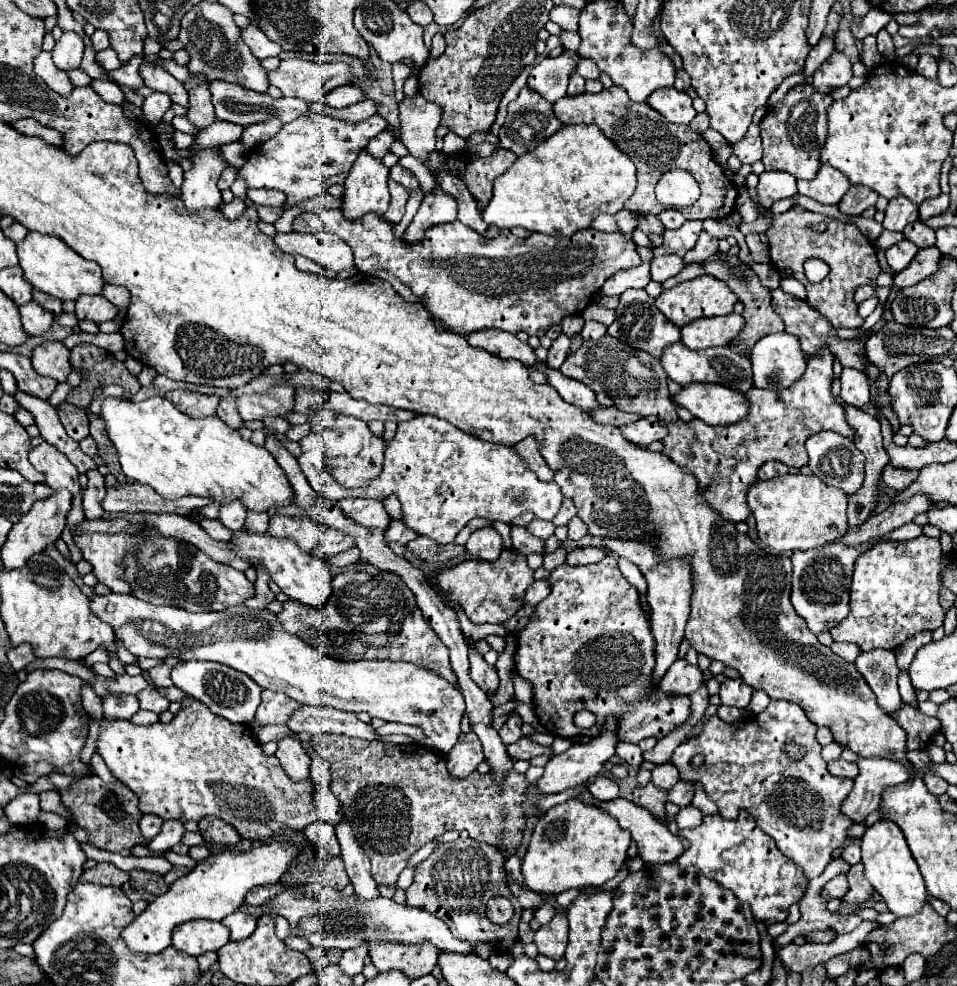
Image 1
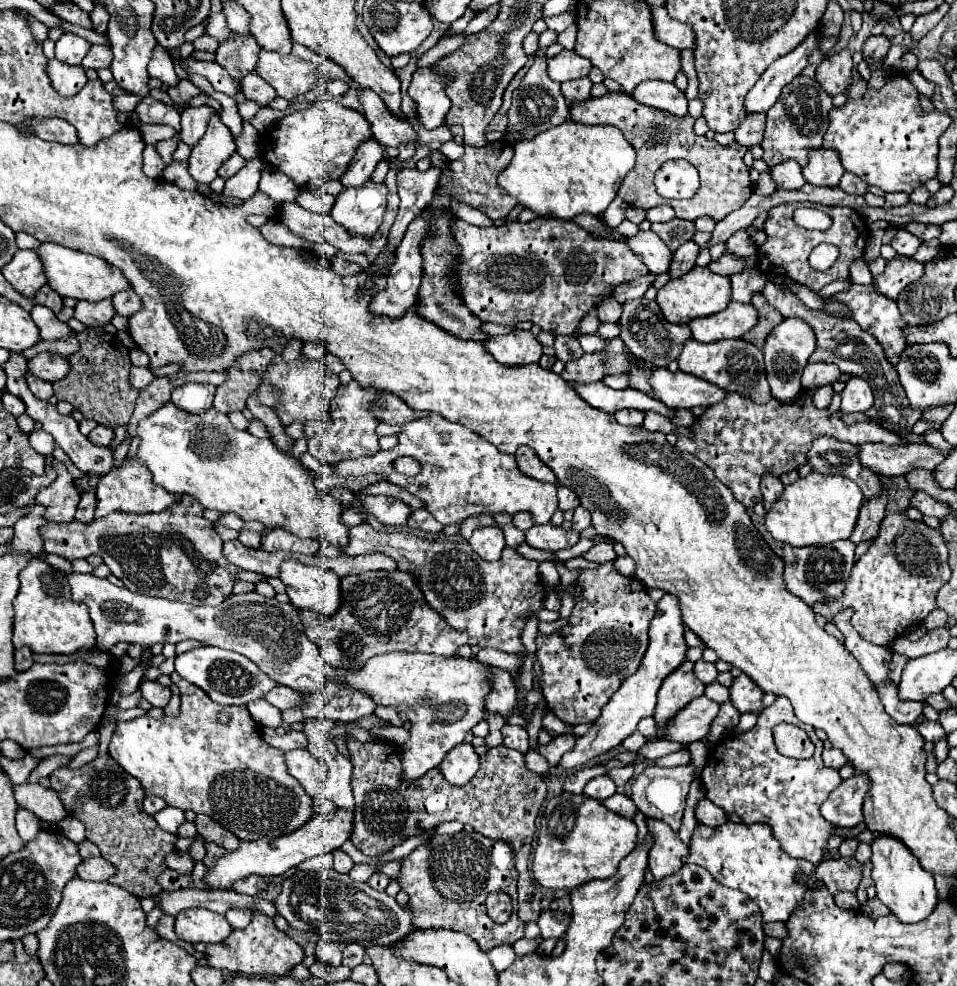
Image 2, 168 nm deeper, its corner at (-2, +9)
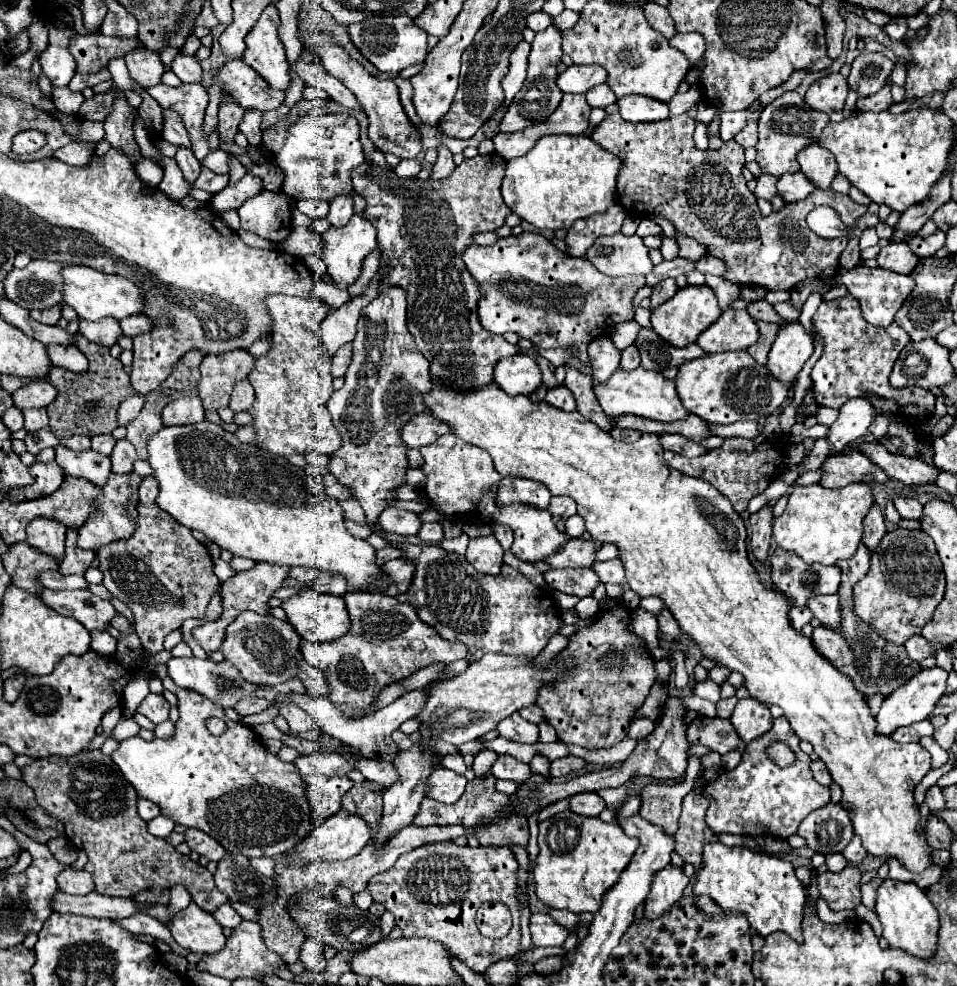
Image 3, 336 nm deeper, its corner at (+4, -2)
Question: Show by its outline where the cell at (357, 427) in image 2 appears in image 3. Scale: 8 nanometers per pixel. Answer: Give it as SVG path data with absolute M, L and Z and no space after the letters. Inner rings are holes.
M388 286L384 292L380 292L364 310L362 310L362 316L360 316L360 322L358 322L358 334L356 334L356 338L354 338L354 342L352 342L352 362L350 362L350 366L348 366L348 372L346 372L346 384L340 388L340 390L336 390L332 396L330 396L330 400L328 400L328 410L330 410L330 414L332 414L332 422L334 422L334 426L336 426L336 430L340 432L340 436L342 436L342 446L334 452L334 454L330 454L330 462L328 462L328 470L330 470L330 474L340 482L340 484L344 484L344 486L348 486L350 488L350 492L352 492L352 496L360 502L360 506L364 508L364 512L366 512L366 516L368 516L368 522L372 524L372 526L376 526L376 532L380 534L380 536L384 536L384 532L382 530L378 530L378 524L376 524L376 520L378 520L378 512L382 512L384 508L386 508L386 502L390 502L390 500L394 500L392 498L392 494L390 494L390 490L392 488L396 488L396 486L400 486L400 484L404 484L404 470L408 468L408 460L406 460L406 444L400 440L400 428L402 428L402 422L406 422L406 418L410 418L410 416L414 416L414 414L420 414L422 410L424 410L424 406L422 406L422 390L430 390L430 362L418 352L418 348L414 346L414 336L408 332L408 326L406 326L406 290L402 290L400 286Z

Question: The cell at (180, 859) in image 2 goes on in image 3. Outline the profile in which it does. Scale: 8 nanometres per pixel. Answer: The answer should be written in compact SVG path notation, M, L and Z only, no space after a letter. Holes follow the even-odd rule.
M182 884L172 886L172 890L170 890L170 912L172 912L172 914L176 914L178 910L186 908L190 902L192 902L190 892L188 892Z

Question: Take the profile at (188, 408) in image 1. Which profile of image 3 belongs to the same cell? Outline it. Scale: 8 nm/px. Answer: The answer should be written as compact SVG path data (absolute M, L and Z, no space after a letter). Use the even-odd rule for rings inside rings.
M180 398L170 402L166 410L162 412L166 426L178 426L178 424L196 424L204 420L204 406L200 398Z

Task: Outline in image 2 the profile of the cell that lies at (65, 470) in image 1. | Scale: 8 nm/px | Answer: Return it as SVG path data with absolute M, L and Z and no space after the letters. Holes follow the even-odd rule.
M52 459L52 465L54 465L58 477L50 487L44 487L38 491L36 503L46 507L44 519L48 519L52 523L70 523L74 519L74 513L76 513L76 507L80 501L80 493L72 485L72 477L66 471L66 467L62 463L58 463L56 459Z

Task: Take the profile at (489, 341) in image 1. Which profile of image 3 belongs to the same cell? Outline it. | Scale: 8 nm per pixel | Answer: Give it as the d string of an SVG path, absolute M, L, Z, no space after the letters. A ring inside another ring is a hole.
M516 354L496 362L494 380L504 392L514 396L514 394L532 394L540 386L542 376L538 364L530 356Z

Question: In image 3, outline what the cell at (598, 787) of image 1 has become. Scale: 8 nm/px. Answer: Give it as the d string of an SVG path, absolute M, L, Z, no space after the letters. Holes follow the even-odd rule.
M582 792L570 796L570 810L582 816L598 816L606 808L606 802L596 792Z

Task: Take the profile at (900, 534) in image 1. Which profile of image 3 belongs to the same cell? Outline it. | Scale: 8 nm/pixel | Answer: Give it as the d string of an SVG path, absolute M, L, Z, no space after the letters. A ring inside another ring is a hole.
M776 548L772 558L772 582L778 592L794 600L794 606L806 608L806 602L816 594L836 594L842 570L838 566L806 564L794 552Z

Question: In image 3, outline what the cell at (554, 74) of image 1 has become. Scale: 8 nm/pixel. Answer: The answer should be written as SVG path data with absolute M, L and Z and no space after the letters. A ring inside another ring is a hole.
M598 64L590 66L568 66L562 74L558 74L558 88L562 92L572 92L572 94L584 94L596 84L602 84L606 80L606 70Z

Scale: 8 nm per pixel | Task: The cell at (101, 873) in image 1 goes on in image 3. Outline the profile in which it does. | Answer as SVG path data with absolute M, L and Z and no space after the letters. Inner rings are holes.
M66 868L62 874L58 874L58 888L66 894L90 894L94 892L94 878L86 870L74 870Z

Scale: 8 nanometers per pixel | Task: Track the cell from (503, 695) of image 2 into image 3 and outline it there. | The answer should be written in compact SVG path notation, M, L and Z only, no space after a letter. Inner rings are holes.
M514 712L510 718L506 720L500 720L498 726L496 726L498 734L504 736L504 738L510 738L510 740L516 740L516 742L522 742L522 744L534 744L538 742L538 726L524 720L518 712Z

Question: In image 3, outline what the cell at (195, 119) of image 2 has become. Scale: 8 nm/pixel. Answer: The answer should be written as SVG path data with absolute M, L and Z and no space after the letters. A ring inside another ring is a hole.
M178 146L178 152L176 152L176 162L180 166L180 170L184 172L184 178L188 182L194 182L200 174L200 168L202 164L196 160L192 148L186 148L186 146Z

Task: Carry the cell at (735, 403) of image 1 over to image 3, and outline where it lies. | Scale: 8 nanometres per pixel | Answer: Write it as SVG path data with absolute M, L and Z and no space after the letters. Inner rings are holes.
M636 368L632 372L616 370L608 382L604 382L604 384L594 382L594 392L596 392L596 398L602 406L602 410L608 416L636 414L636 416L652 418L652 420L660 420L660 422L672 422L672 420L682 420L682 418L690 416L690 412L684 408L678 392L676 392L674 380L664 378L660 372L652 372L652 370L648 372L642 368Z

